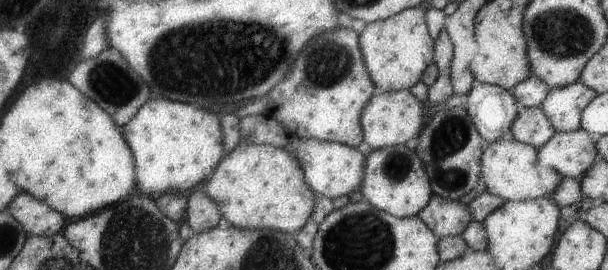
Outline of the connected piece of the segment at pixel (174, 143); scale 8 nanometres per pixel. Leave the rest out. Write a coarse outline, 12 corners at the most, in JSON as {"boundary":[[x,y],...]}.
{"boundary":[[150,98],[119,131],[136,192],[202,185],[225,154],[218,116]]}

